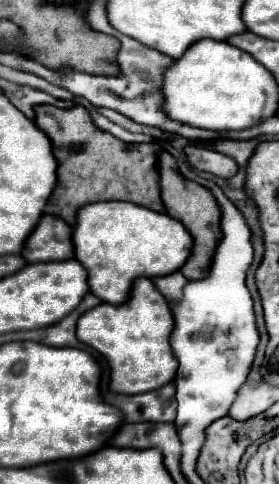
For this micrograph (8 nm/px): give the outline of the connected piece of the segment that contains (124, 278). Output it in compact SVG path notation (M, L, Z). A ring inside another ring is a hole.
M101 201L101 203L83 205L77 211L77 223L73 231L75 231L75 257L87 269L89 291L101 301L111 303L111 305L119 305L127 301L129 289L137 277L153 279L153 277L179 271L183 263L187 261L193 247L193 239L183 227L183 223L179 223L177 219L171 219L165 213L157 213L157 211L151 211L133 203L125 203L125 201Z

